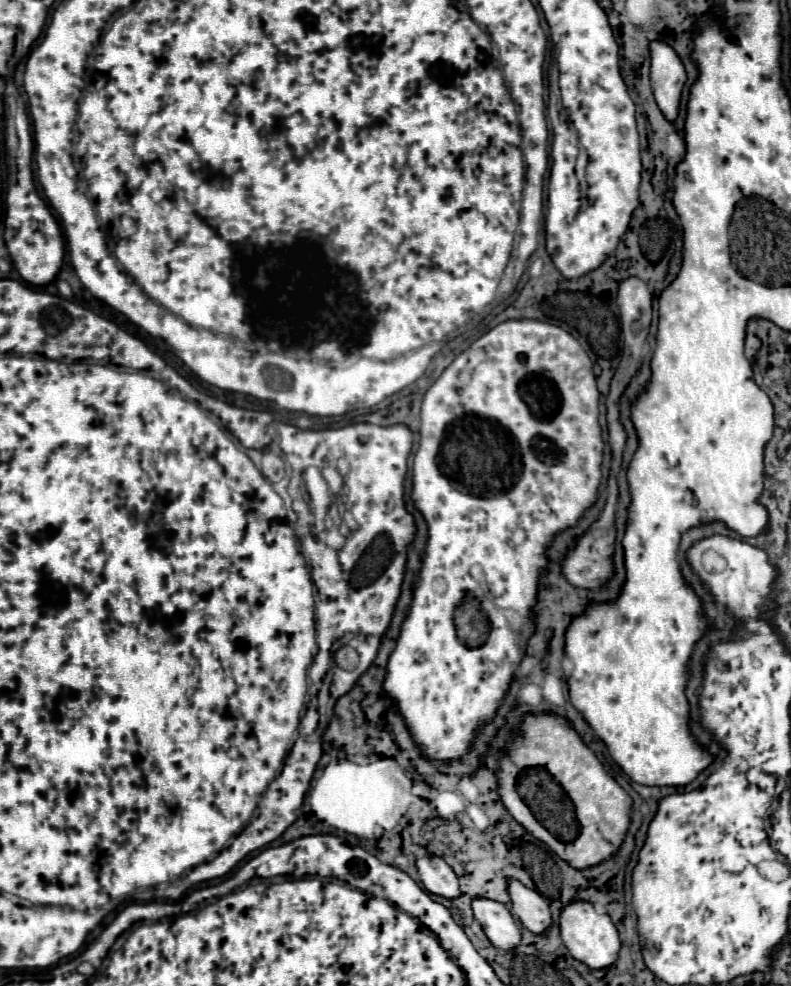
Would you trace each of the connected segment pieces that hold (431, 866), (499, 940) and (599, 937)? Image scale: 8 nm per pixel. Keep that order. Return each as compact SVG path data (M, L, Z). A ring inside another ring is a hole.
M436 855L420 857L416 859L416 869L418 869L418 879L426 887L426 891L448 899L460 895L458 877L442 857Z
M474 897L472 911L476 921L482 925L486 937L494 943L494 947L504 951L518 947L522 933L506 905L484 897Z
M572 901L560 911L560 937L570 955L586 963L590 969L610 967L618 957L620 939L612 919L606 913L598 913L596 907L590 905L588 901Z

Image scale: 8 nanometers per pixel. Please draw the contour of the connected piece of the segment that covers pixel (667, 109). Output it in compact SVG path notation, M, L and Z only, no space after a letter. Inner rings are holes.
M650 41L650 83L658 107L668 121L674 121L686 83L686 71L674 49L664 41Z

